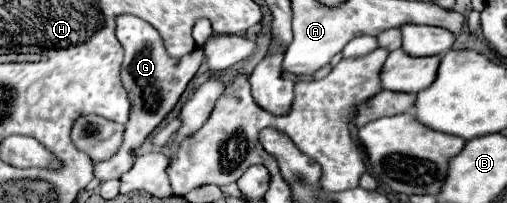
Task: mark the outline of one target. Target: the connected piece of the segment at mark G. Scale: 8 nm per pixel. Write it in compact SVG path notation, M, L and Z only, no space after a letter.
M120 16L116 36L120 44L124 46L124 64L122 64L122 84L128 90L132 108L130 108L130 120L126 122L124 132L124 144L120 150L104 162L94 164L94 176L98 180L114 180L120 178L134 162L134 152L144 144L148 134L164 120L164 116L174 108L182 92L186 90L188 82L194 78L202 64L202 48L196 48L194 52L182 56L180 60L174 60L164 50L162 38L156 28L152 28L148 22L136 18L136 16Z

